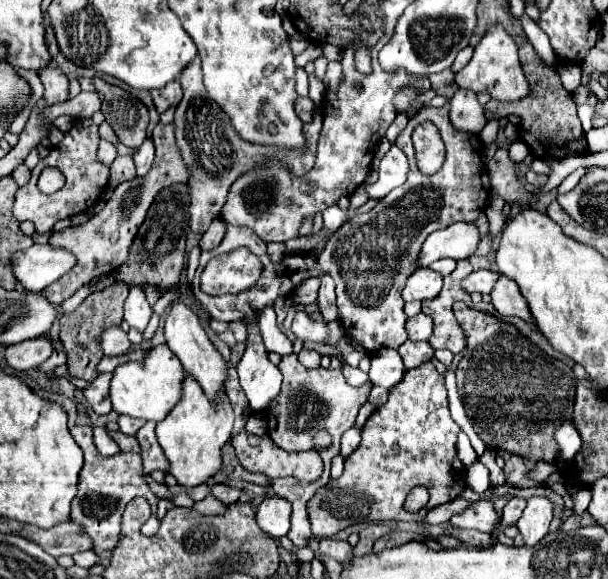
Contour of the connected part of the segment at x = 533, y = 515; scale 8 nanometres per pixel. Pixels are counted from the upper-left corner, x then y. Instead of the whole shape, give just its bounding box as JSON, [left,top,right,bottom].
[517,496,553,546]

